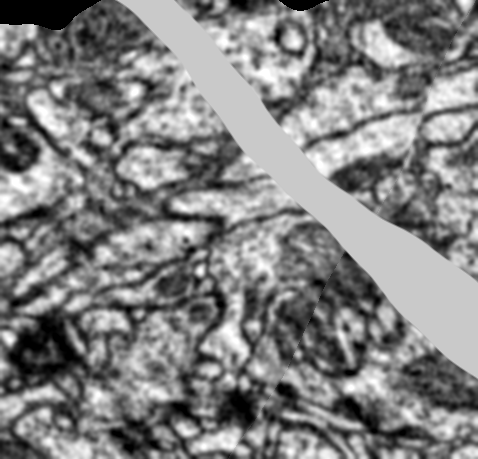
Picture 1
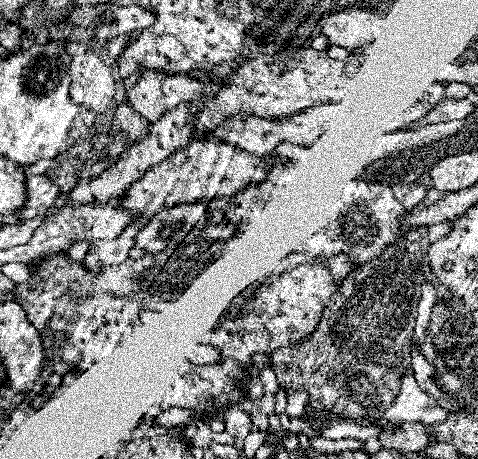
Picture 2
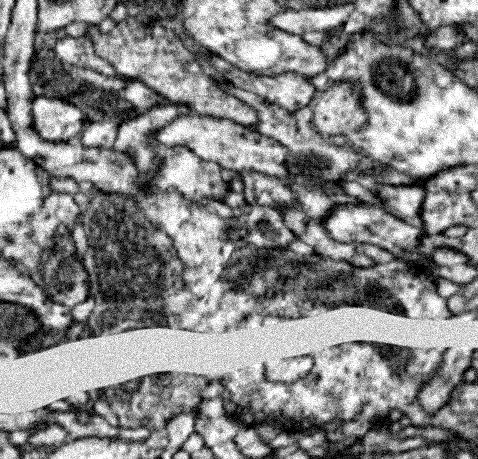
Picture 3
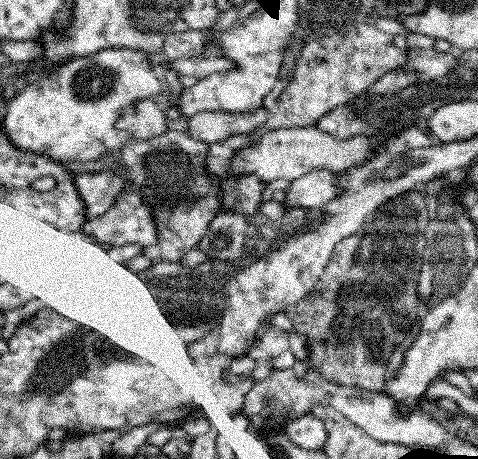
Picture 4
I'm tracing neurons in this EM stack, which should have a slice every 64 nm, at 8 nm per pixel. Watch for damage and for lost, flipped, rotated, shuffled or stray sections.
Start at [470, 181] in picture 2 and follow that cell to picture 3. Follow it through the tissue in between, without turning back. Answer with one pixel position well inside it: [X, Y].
[55, 121]

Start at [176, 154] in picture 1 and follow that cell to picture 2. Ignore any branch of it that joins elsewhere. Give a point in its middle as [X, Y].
[154, 92]

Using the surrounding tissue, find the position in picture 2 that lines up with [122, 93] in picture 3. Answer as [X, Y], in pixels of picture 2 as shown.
[387, 153]

